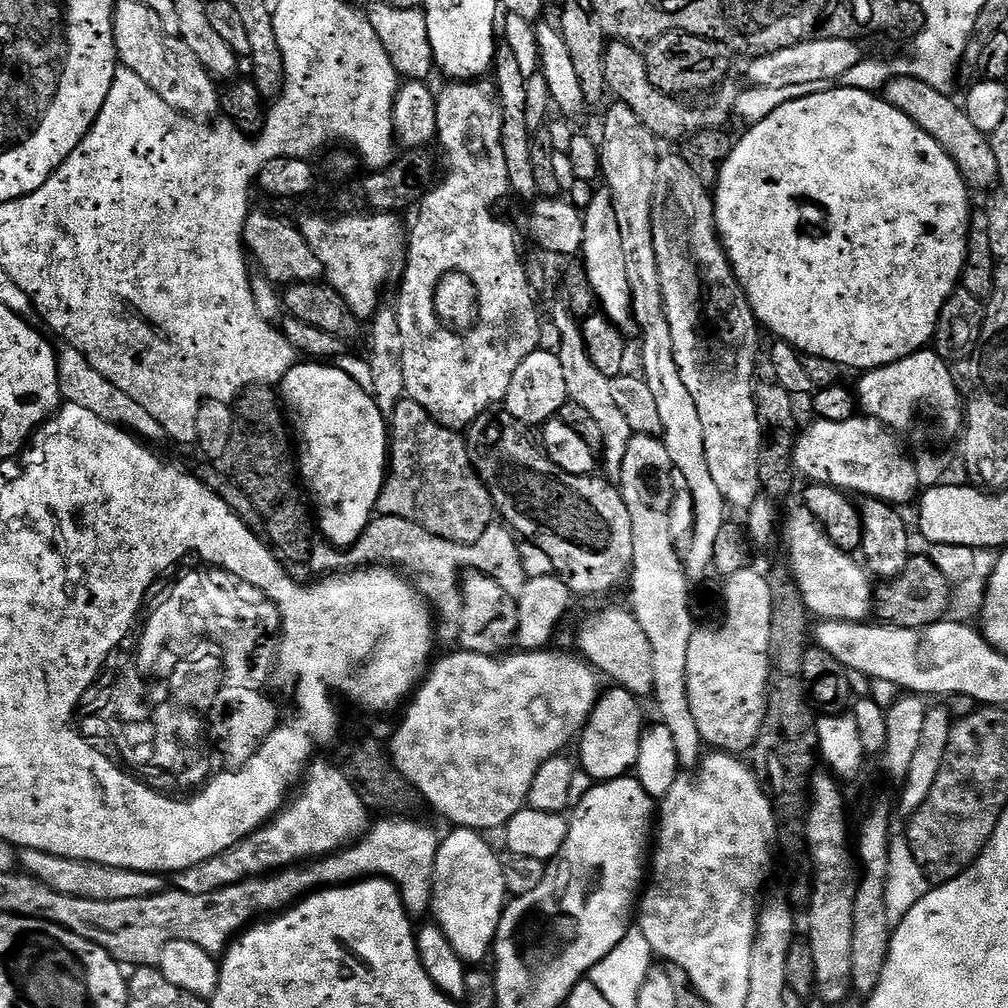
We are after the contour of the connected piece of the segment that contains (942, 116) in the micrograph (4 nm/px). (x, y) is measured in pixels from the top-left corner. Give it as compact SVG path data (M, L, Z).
M895 76L882 89L883 99L889 104L893 104L902 114L906 114L926 134L930 134L939 144L944 147L946 154L954 158L962 178L967 182L969 189L976 188L991 189L997 183L998 164L994 162L994 150L992 141L985 133L970 122L970 118L965 114L963 107L951 100L948 92L939 92L926 82L910 76Z

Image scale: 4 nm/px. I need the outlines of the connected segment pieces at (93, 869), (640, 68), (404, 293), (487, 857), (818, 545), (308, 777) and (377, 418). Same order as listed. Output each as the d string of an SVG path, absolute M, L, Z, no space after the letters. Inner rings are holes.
M23 849L18 856L19 863L24 864L23 871L41 880L50 890L58 890L58 894L77 896L87 900L125 900L142 896L157 896L165 891L165 877L159 872L139 872L138 870L122 870L114 866L102 866L89 860L75 860L58 854L48 854L42 850Z
M611 41L604 52L604 73L608 89L611 95L617 101L624 103L633 110L634 114L638 115L639 121L651 133L655 134L657 139L681 141L684 137L689 137L692 134L699 132L702 129L719 128L723 129L728 118L730 119L729 111L722 108L696 108L688 106L679 100L677 97L665 93L652 84L648 75L647 64L644 60L643 53L636 50L635 45L627 41Z
M484 78L479 82L448 82L448 85L444 89L439 89L436 97L436 113L438 114L438 122L436 123L436 140L440 148L444 151L444 168L448 173L444 176L444 181L433 183L429 188L427 194L424 195L424 199L420 201L418 205L418 211L420 213L416 216L416 225L410 228L410 235L406 240L406 259L404 267L402 269L402 279L400 284L400 301L394 304L396 309L396 317L398 318L398 326L400 327L400 333L402 334L402 374L404 375L404 391L407 399L418 402L418 406L422 406L425 410L431 414L434 419L439 420L440 423L448 425L450 428L457 430L467 429L468 425L473 424L482 413L489 411L493 406L499 405L506 398L506 394L510 390L510 378L514 378L514 370L518 370L518 366L522 366L522 362L526 359L530 353L537 351L541 347L540 344L540 316L536 313L536 300L534 295L534 289L532 283L528 281L528 270L525 261L520 261L520 252L516 249L516 232L503 220L502 217L496 213L496 203L503 198L504 195L509 195L510 189L508 186L508 175L506 174L506 154L502 154L502 110L500 109L500 97L496 94L496 85L491 79Z
M455 827L448 836L441 839L438 854L435 858L435 884L432 887L431 915L450 938L454 950L464 960L465 965L480 966L484 959L489 959L496 943L500 919L508 902L508 891L505 886L503 859L490 846L489 842L477 829Z
M797 506L789 510L788 521L784 524L784 544L788 547L787 563L792 579L796 581L796 589L802 594L804 605L813 617L864 622L873 615L874 584L871 584L873 581L865 565L855 555L834 546L808 508Z
M313 759L302 780L304 789L295 793L296 800L295 796L289 799L267 824L237 842L230 850L208 860L200 860L198 866L190 866L185 872L175 873L175 887L186 894L210 894L250 876L271 874L301 862L311 862L356 843L369 831L370 809L345 770L333 761L332 764L328 760Z
M298 362L289 372L287 372L282 381L282 404L286 409L287 415L300 427L300 440L298 436L298 476L302 481L303 487L310 493L311 503L314 505L315 515L318 517L318 528L325 536L329 545L335 546L341 550L352 547L354 542L358 542L360 535L366 530L366 526L371 524L378 512L380 495L384 489L386 473L390 468L390 424L386 419L385 412L376 405L376 397L366 390L362 389L358 382L346 374L332 362Z

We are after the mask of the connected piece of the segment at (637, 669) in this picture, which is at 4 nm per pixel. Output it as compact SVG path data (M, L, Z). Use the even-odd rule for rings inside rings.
M608 608L605 612L596 612L580 624L580 633L576 636L583 659L587 660L597 672L608 676L617 685L623 686L637 698L653 691L654 666L652 665L652 647L631 611L620 608Z

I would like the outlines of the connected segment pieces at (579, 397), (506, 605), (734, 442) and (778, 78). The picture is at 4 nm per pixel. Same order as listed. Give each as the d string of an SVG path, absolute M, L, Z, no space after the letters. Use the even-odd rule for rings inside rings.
M560 302L560 305L553 310L552 324L556 327L557 338L560 339L558 355L562 362L562 374L566 378L568 399L578 402L578 406L583 406L595 419L596 425L599 426L604 435L602 468L609 472L609 474L607 473L609 477L619 477L622 470L622 458L626 456L626 446L629 445L630 438L634 434L630 422L626 422L622 410L618 410L618 405L614 403L610 391L609 376L602 374L602 370L598 370L598 366L594 366L594 362L590 362L590 354L584 341L584 329L581 321L573 316L567 303Z
M469 571L462 580L462 603L465 613L458 644L463 651L483 656L498 656L507 653L516 644L520 605L517 597L508 594L494 578L484 573Z
M679 154L661 155L658 162L658 178L654 182L652 199L652 233L674 362L678 366L678 374L682 374L686 390L690 390L690 398L694 398L694 406L698 406L698 414L702 414L702 438L706 438L706 462L710 462L710 474L718 490L722 490L725 505L732 507L733 504L736 508L747 510L762 494L760 427L752 389L758 321L716 233L713 197L705 184L698 182L698 174L686 166Z
M852 38L834 40L802 40L794 46L786 46L777 52L749 59L747 83L753 88L794 86L795 83L836 82L847 71L861 63L860 48Z

